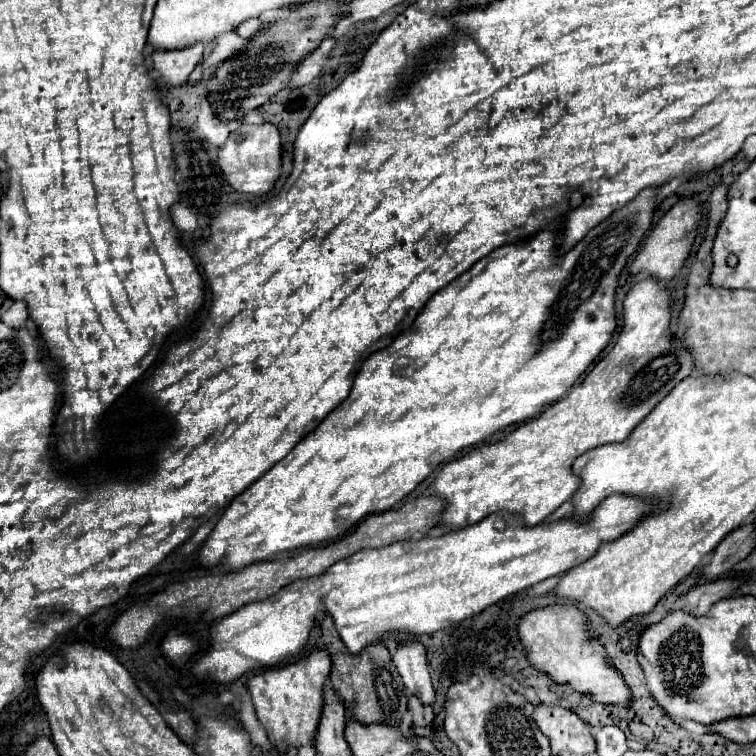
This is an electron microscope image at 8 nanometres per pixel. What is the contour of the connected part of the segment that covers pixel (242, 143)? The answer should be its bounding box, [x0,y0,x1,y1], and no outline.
[219,124,281,194]

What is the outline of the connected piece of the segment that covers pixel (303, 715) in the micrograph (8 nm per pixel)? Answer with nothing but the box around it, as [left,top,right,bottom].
[249,648,329,746]

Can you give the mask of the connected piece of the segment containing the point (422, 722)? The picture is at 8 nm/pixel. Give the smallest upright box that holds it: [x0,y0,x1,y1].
[409,696,433,726]

